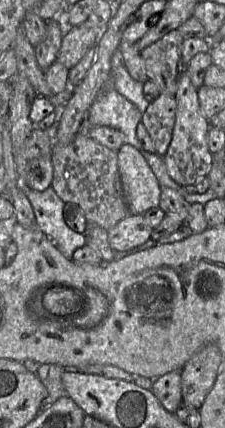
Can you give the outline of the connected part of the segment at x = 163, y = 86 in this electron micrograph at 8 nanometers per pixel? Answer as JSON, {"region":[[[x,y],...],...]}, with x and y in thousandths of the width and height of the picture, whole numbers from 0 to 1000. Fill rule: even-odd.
{"region":[[[791,68],[627,117],[649,173],[702,203],[711,220],[782,222],[809,157],[813,89]]]}

